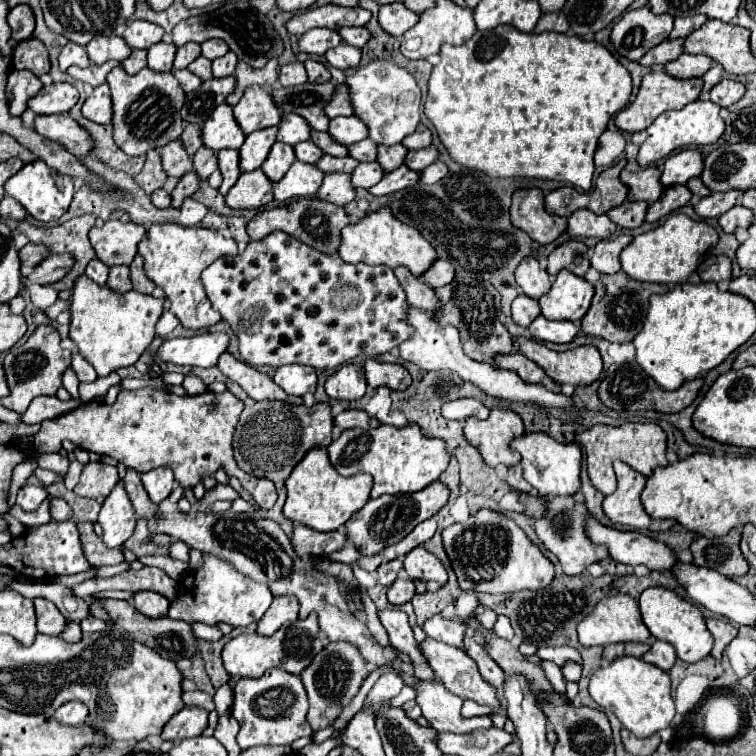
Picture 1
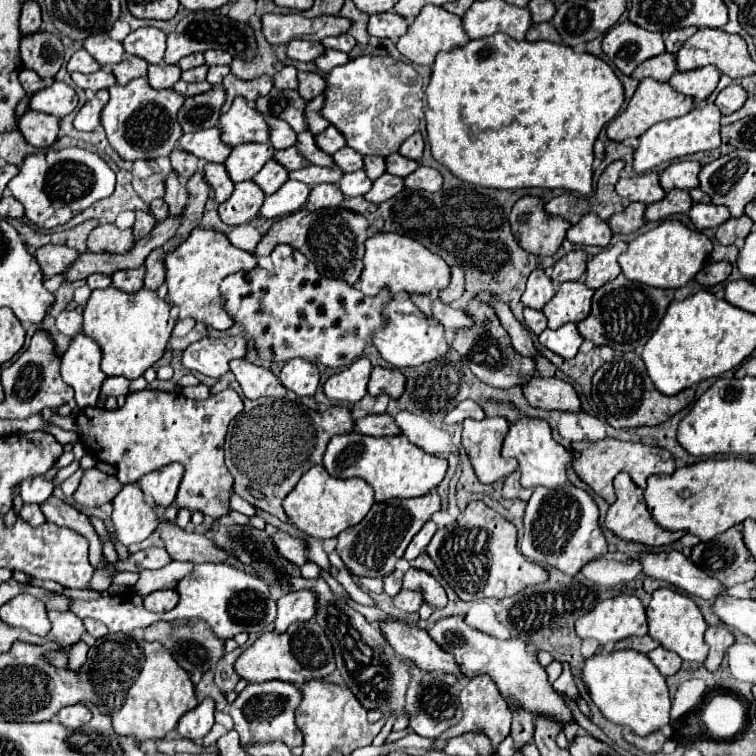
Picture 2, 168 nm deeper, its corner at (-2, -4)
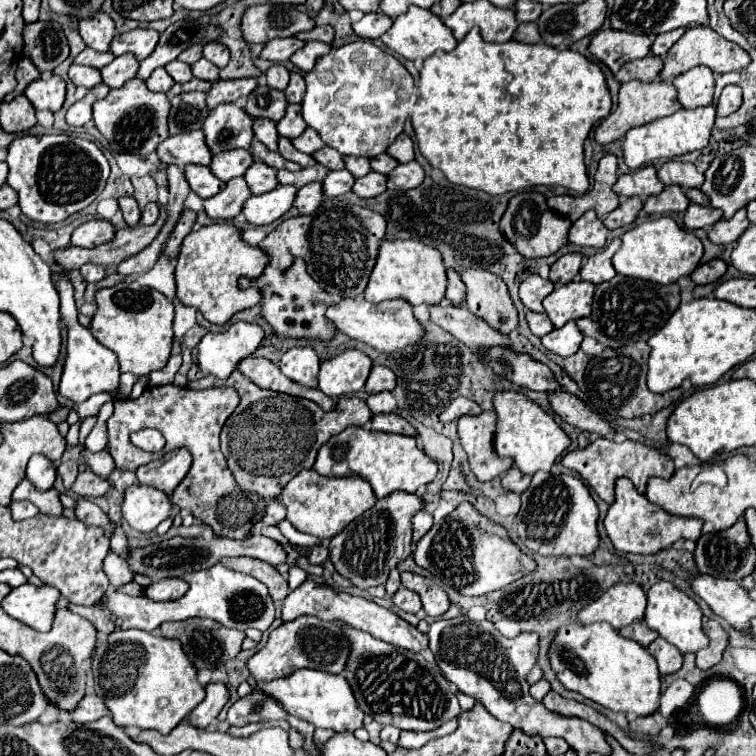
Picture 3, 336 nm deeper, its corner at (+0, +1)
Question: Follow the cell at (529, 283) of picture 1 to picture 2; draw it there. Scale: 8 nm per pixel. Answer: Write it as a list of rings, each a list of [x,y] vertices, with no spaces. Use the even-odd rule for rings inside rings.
[[[534,270],[528,276],[528,284],[526,284],[526,292],[522,294],[522,304],[534,310],[542,310],[544,304],[556,294],[556,288],[552,284],[550,278],[546,278],[544,270]]]

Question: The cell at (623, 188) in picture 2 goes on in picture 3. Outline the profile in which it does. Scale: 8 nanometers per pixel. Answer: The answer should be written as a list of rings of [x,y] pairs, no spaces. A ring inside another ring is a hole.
[[[648,165],[648,167],[642,167],[638,171],[634,171],[634,173],[620,175],[612,189],[620,197],[634,197],[636,195],[640,199],[646,199],[650,195],[658,195],[664,189],[664,185],[656,177],[654,165]]]

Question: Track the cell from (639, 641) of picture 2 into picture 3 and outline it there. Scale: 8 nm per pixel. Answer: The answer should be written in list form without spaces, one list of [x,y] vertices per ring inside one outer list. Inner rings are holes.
[[[644,621],[620,629],[620,635],[622,635],[622,637],[628,637],[628,639],[634,639],[636,643],[640,643],[640,645],[644,645],[644,647],[648,647],[648,645],[658,637],[658,633],[652,631]]]

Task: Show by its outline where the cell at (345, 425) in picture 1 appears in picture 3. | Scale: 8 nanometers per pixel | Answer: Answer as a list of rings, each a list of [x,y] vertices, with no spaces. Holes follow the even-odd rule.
[[[396,413],[374,415],[370,419],[370,429],[372,431],[386,431],[386,433],[400,433],[400,435],[416,435],[416,429]]]

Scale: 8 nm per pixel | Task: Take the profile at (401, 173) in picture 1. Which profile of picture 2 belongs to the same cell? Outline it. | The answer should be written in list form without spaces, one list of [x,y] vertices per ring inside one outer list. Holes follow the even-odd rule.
[[[382,174],[378,180],[372,182],[372,188],[370,192],[364,194],[364,198],[368,202],[374,202],[374,204],[380,204],[392,196],[396,196],[398,192],[404,190],[404,178],[398,178],[398,176],[390,176],[390,174]]]

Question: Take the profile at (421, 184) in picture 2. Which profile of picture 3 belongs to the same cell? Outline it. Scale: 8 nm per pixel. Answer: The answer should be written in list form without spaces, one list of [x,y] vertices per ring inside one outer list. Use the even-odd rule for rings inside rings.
[[[410,161],[404,165],[398,165],[390,175],[388,175],[388,189],[412,189],[418,187],[424,181],[424,169],[420,167],[418,161]]]

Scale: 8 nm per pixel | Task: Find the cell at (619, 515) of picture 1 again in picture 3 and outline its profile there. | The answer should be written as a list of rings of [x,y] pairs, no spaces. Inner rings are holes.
[[[626,477],[616,479],[616,501],[610,505],[606,519],[604,519],[604,529],[612,541],[612,545],[618,551],[624,553],[658,553],[660,549],[670,547],[674,541],[680,537],[696,541],[702,533],[702,521],[694,517],[674,517],[668,515],[662,507],[652,505],[644,495],[640,495],[632,481]]]

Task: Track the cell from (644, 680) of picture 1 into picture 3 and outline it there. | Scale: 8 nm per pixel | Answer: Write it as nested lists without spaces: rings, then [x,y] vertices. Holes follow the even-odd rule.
[[[608,623],[564,627],[550,647],[550,663],[560,683],[612,711],[648,717],[660,707],[660,671],[646,647],[620,637]]]

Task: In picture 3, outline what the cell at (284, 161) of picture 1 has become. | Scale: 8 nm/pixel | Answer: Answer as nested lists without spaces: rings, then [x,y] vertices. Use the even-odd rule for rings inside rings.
[[[256,159],[256,161],[248,167],[248,171],[244,173],[244,179],[246,179],[252,195],[268,193],[268,191],[272,191],[272,189],[278,185],[276,169],[268,167],[268,165],[262,163],[260,159]]]

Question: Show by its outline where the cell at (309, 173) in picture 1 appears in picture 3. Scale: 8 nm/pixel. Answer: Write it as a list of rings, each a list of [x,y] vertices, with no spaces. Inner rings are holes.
[[[278,185],[274,191],[268,191],[260,197],[252,195],[244,203],[244,217],[256,227],[268,225],[280,219],[294,205],[296,191],[298,189],[294,185]]]

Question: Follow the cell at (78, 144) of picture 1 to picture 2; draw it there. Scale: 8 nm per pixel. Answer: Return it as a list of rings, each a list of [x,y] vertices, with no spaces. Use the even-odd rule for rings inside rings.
[[[26,110],[20,118],[16,118],[16,126],[26,138],[36,148],[48,148],[58,136],[58,120],[54,116]]]

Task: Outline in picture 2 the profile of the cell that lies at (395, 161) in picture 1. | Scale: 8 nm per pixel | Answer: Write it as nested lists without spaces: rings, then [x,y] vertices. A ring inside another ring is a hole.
[[[366,156],[364,158],[364,170],[366,170],[366,176],[370,180],[376,180],[378,176],[382,176],[386,172],[384,158],[382,156]]]

